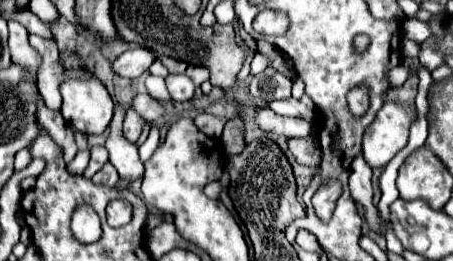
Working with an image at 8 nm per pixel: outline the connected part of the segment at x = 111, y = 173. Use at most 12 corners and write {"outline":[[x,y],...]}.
{"outline":[[109,162],[93,176],[93,182],[115,188],[119,174]]}

